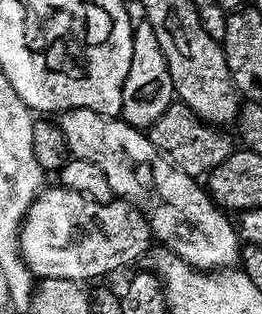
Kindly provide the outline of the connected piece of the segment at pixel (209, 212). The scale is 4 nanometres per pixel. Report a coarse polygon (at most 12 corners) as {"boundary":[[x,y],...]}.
{"boundary":[[81,107],[58,122],[69,156],[203,271],[242,243],[198,179],[141,128]]}

